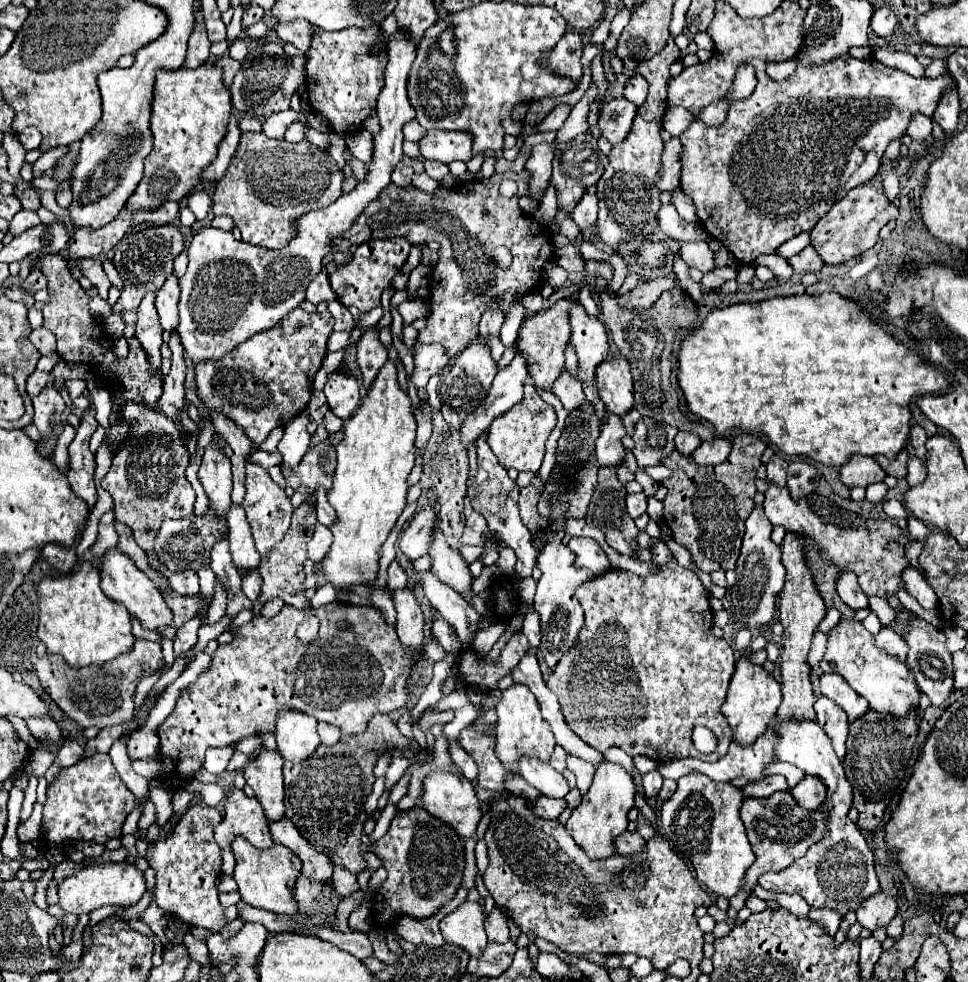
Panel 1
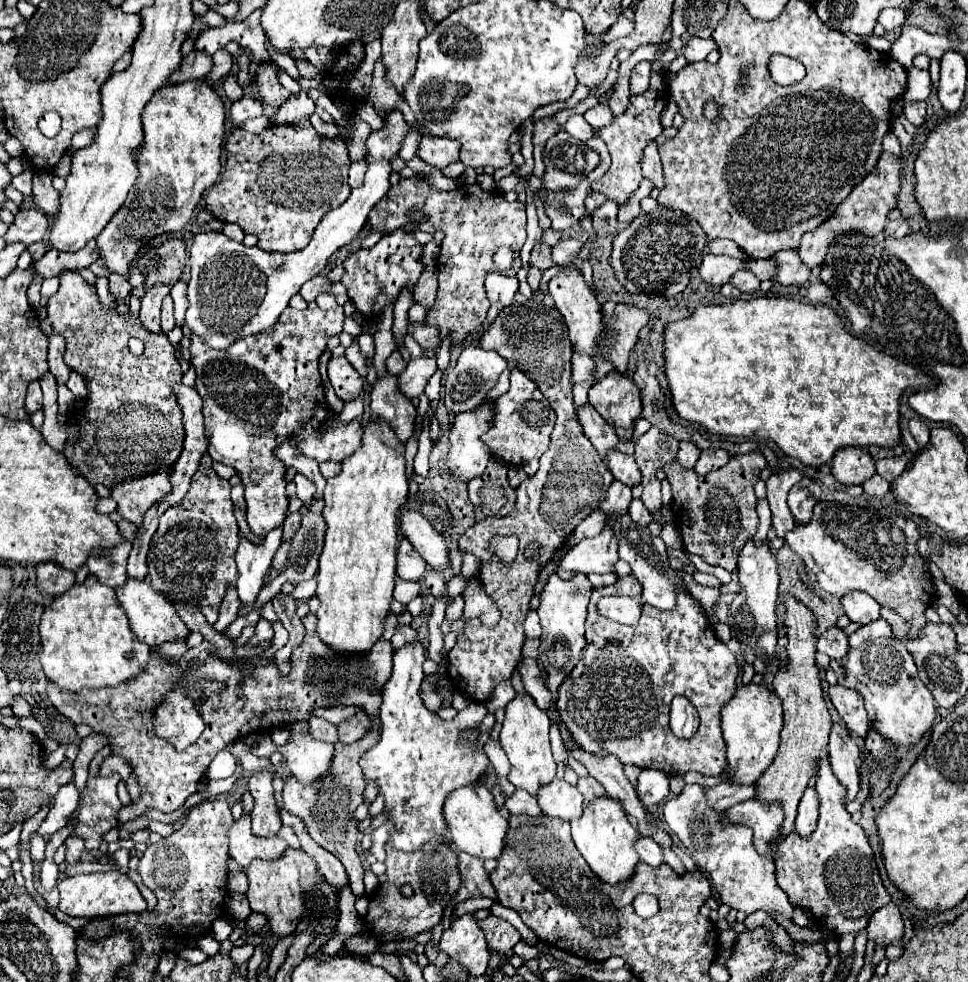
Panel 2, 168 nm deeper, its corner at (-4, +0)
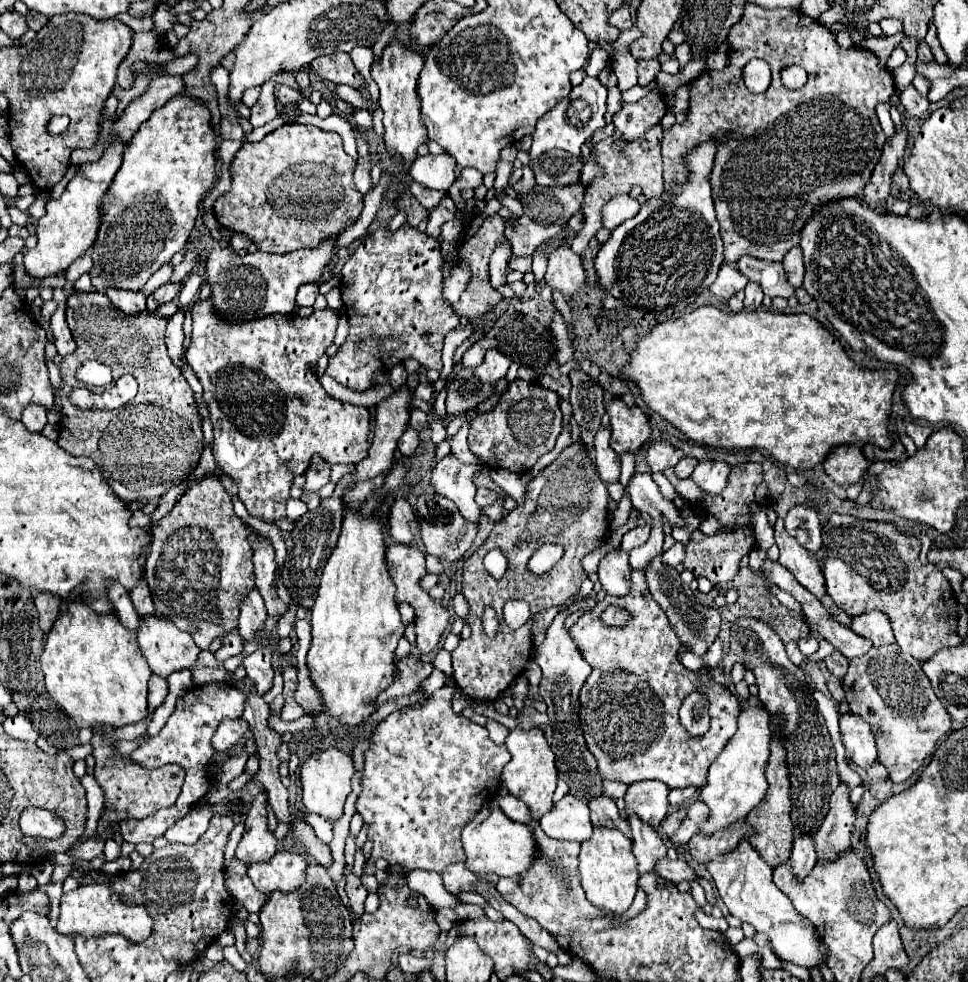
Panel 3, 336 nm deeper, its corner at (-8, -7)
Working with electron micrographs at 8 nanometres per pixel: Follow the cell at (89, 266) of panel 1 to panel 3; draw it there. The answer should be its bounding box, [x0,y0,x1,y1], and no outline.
[106,288,146,314]

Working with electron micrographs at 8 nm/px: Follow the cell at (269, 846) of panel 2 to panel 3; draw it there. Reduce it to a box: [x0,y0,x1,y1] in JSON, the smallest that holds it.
[248,850,306,894]

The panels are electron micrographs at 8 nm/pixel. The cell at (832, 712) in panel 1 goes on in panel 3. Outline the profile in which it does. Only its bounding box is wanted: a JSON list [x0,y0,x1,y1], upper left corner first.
[816,782,856,860]

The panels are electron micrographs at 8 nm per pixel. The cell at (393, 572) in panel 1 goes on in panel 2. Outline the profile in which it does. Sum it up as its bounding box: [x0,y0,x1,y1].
[394,579,420,605]

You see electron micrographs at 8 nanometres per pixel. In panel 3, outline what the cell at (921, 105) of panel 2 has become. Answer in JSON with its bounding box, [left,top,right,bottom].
[900,86,928,118]

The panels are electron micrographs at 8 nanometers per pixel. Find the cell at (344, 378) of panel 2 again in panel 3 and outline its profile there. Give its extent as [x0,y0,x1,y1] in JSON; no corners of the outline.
[326,224,460,392]

